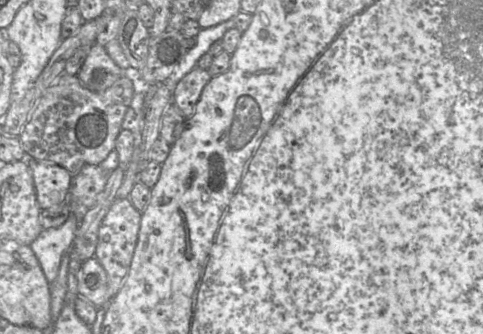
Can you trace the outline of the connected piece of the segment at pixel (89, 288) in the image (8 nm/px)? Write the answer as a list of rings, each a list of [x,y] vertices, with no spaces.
[[[95,257],[87,259],[82,264],[78,294],[96,308],[106,307],[112,300],[108,291],[106,271]]]

